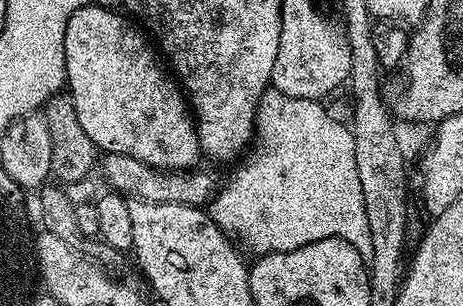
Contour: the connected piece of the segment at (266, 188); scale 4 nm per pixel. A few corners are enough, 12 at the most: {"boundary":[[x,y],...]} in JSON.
{"boundary":[[269,89],[210,213],[253,255],[371,259],[354,136]]}

